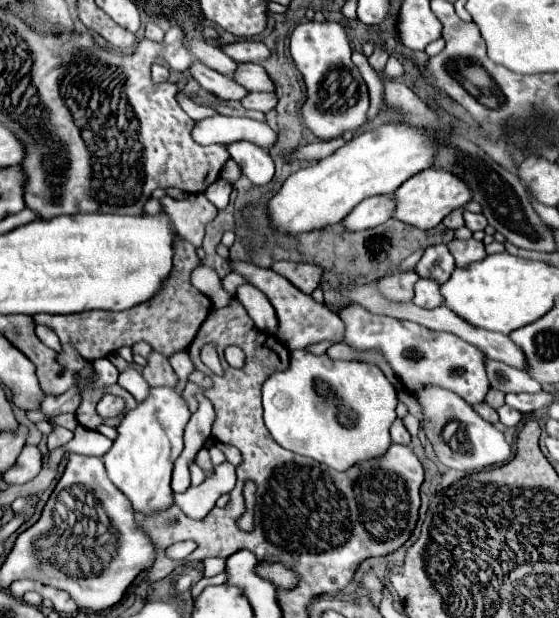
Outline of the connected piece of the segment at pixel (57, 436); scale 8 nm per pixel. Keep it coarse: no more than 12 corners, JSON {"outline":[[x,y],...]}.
{"outline":[[55,425],[47,437],[49,451],[55,451],[73,439],[69,429]]}

